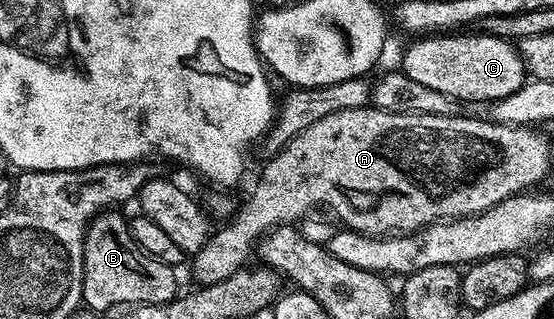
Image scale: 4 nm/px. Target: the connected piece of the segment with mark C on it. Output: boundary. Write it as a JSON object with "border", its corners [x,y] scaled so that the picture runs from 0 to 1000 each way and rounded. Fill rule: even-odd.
{"border":[[[836,97],[827,110],[764,110],[727,166],[726,226],[738,235],[753,260],[767,273],[782,273],[782,285],[796,285],[796,298],[819,304],[830,323],[841,317],[872,317],[884,323],[912,310],[912,298],[926,298],[944,270],[948,219],[944,191],[937,182],[935,150],[924,132],[908,125],[906,116],[890,116],[870,97]]]}

